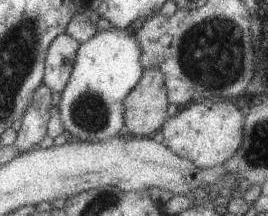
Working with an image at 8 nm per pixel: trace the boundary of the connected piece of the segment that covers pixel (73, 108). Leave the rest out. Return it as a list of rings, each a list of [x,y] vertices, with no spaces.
[[[130,28],[98,30],[93,37],[79,43],[69,79],[59,99],[58,109],[64,131],[78,140],[101,142],[117,136],[123,125],[123,99],[137,85],[145,69],[144,56],[135,39],[135,32]]]

